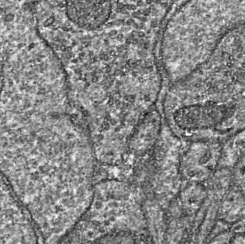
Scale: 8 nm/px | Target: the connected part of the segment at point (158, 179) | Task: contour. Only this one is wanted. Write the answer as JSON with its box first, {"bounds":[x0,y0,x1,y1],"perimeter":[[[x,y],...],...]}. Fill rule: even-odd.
{"bounds":[150,66,191,211],"perimeter":[[[159,66],[158,71],[161,77],[161,84],[154,103],[154,108],[157,110],[160,116],[160,129],[157,140],[150,154],[150,185],[155,193],[159,205],[164,211],[167,211],[171,201],[178,196],[180,190],[185,184],[185,181],[180,173],[180,160],[182,155],[188,150],[191,141],[175,136],[168,125],[164,114],[163,103],[165,96],[172,85],[172,82],[163,66]]]}

